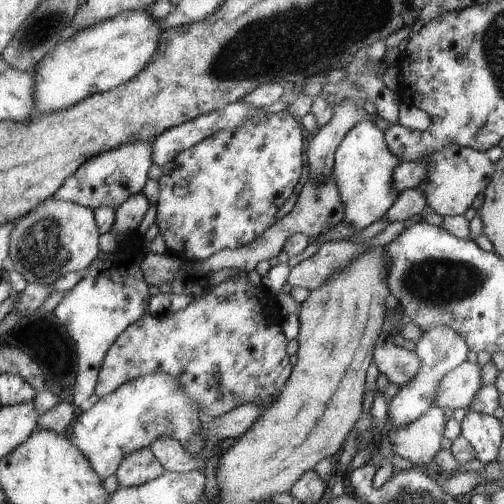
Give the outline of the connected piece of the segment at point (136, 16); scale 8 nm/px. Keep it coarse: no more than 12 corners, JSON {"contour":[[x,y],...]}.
{"contour":[[146,10],[75,31],[38,64],[33,112],[134,78],[160,47]]}

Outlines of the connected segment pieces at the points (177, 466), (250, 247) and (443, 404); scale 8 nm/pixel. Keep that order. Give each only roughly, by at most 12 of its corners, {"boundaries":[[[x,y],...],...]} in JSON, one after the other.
{"boundaries":[[[160,437],[149,448],[165,470],[190,472],[205,466],[174,437]],[[332,174],[310,177],[295,207],[254,243],[184,264],[206,276],[275,260],[292,236],[316,238],[344,222]],[[466,360],[444,375],[434,406],[467,409],[483,386],[481,366]]]}

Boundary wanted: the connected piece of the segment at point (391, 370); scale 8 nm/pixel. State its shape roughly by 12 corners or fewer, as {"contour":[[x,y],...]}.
{"contour":[[383,330],[374,357],[379,372],[401,387],[418,374],[414,351]]}

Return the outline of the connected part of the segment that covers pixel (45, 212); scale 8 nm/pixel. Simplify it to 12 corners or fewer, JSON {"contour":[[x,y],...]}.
{"contour":[[51,197],[17,220],[10,260],[50,287],[96,260],[93,209]]}

